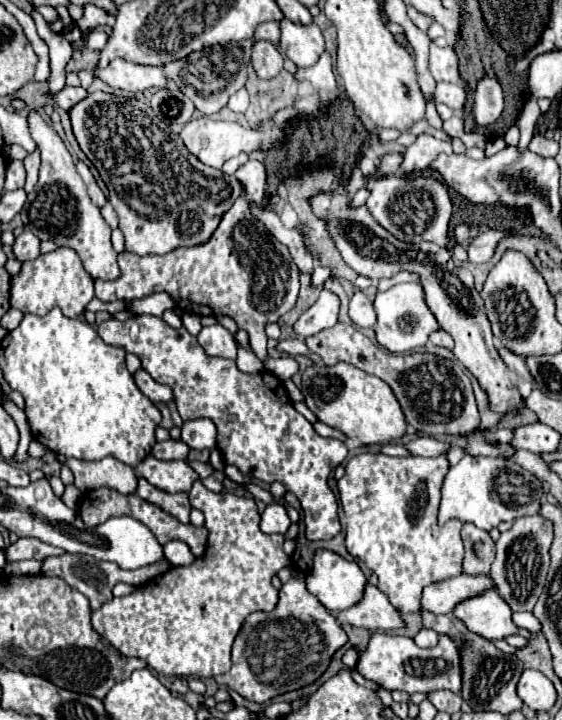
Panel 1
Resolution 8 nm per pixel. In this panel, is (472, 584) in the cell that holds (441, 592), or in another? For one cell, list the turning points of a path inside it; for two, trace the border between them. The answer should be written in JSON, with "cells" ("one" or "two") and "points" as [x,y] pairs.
{"cells":"one","points":[[455,590]]}

